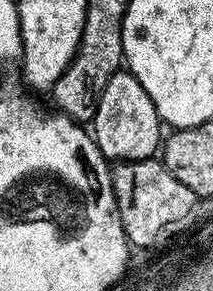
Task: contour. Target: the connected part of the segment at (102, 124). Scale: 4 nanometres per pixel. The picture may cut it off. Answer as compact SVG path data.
M119 72L111 76L107 88L103 88L103 96L97 102L97 111L91 123L91 133L107 160L117 164L142 162L144 158L154 157L162 149L163 141L159 138L161 122L155 104L151 96L147 96L143 84L139 84L134 74Z

